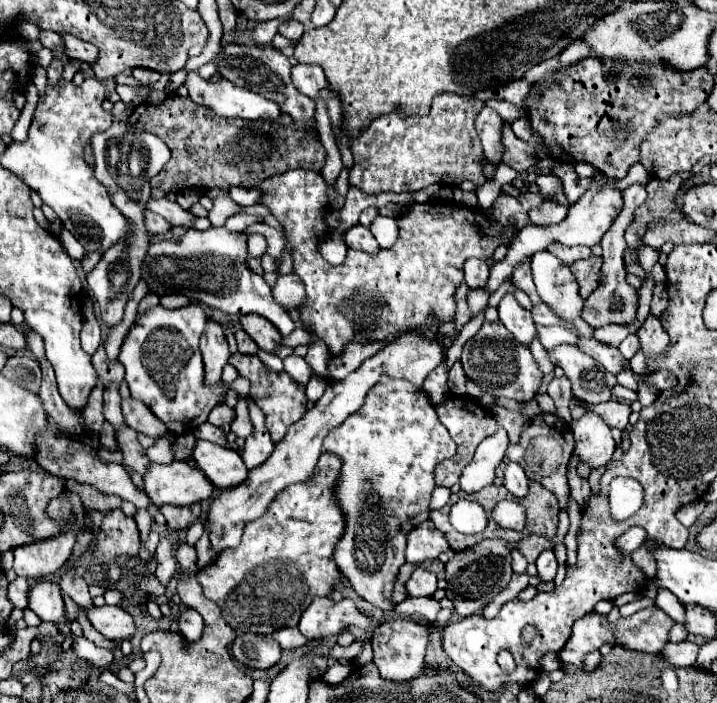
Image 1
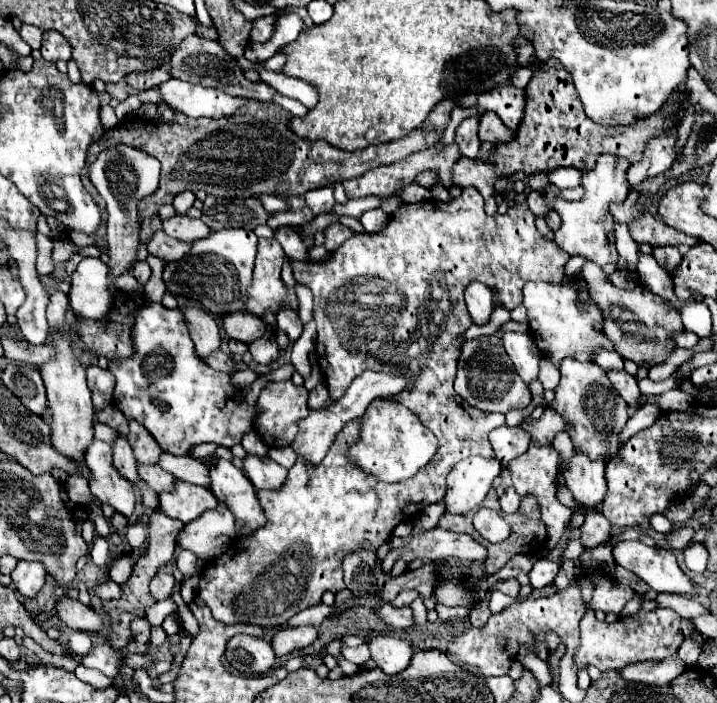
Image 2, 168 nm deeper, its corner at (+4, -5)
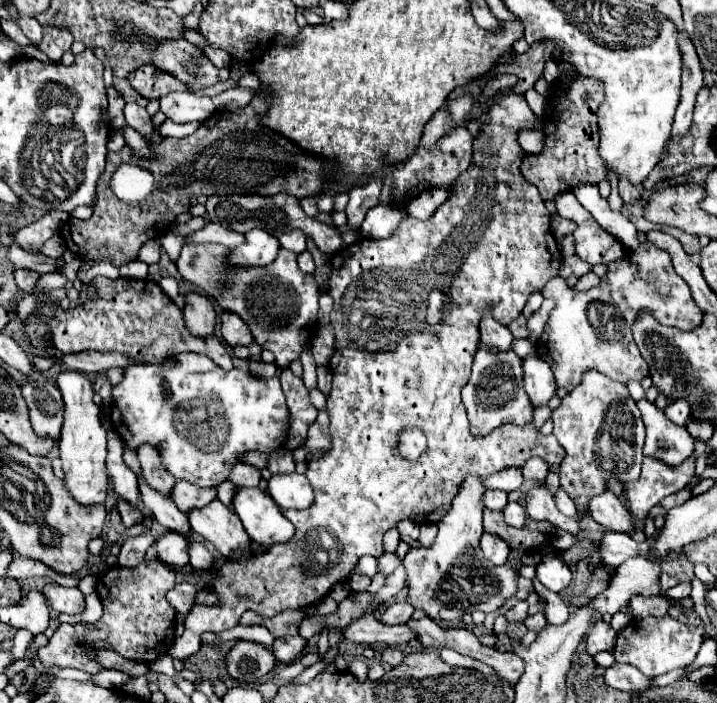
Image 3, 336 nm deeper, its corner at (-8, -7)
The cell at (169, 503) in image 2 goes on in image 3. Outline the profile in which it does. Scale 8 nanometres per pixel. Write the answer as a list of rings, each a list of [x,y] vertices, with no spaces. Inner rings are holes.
[[[220,499],[188,511],[188,521],[192,531],[210,541],[226,559],[244,561],[244,557],[252,555],[250,537],[244,531],[240,517]]]

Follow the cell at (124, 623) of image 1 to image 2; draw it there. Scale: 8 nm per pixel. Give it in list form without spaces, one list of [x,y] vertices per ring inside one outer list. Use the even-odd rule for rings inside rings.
[[[60,597],[60,599],[56,599],[54,609],[56,609],[58,619],[74,631],[80,629],[80,631],[94,633],[94,631],[102,629],[100,613],[96,613],[94,609],[90,609],[88,605],[80,603],[80,601],[74,601],[70,597]]]

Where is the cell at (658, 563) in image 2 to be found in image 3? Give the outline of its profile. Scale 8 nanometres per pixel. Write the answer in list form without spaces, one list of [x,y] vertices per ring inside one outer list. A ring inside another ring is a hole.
[[[606,533],[600,541],[600,561],[616,569],[630,557],[652,557],[652,547],[648,541],[636,543],[628,533]]]

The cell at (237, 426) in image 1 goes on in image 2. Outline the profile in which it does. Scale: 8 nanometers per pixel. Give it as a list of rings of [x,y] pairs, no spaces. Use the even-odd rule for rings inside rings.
[[[254,429],[244,435],[242,447],[248,455],[256,455],[256,457],[266,457],[268,455],[268,447],[262,443],[262,439],[258,437],[258,433]]]

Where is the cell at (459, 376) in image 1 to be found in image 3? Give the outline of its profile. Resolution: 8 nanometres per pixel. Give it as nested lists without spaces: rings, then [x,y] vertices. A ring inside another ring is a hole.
[[[521,314],[517,319],[509,324],[509,329],[514,337],[528,337],[528,329],[526,329],[526,318]]]

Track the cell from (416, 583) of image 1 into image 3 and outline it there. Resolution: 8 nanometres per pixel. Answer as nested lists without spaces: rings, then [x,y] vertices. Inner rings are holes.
[[[398,601],[398,603],[392,603],[388,609],[384,609],[380,621],[388,623],[388,625],[400,625],[400,623],[406,623],[414,611],[416,611],[414,605]]]

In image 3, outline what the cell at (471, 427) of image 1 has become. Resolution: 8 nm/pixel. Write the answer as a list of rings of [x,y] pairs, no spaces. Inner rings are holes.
[[[498,75],[496,79],[490,79],[488,85],[484,87],[484,93],[480,97],[480,103],[486,103],[488,99],[492,101],[490,109],[488,109],[488,117],[490,117],[490,125],[484,127],[480,131],[480,135],[474,139],[474,145],[476,145],[476,153],[474,153],[474,159],[472,159],[472,165],[466,169],[464,175],[460,175],[452,185],[450,185],[450,197],[446,203],[442,203],[434,215],[426,221],[420,221],[412,215],[408,215],[404,219],[404,225],[400,225],[400,231],[396,231],[390,239],[384,239],[384,241],[376,241],[376,239],[360,239],[356,243],[352,243],[348,249],[344,249],[342,253],[336,253],[332,259],[330,259],[330,265],[332,265],[332,273],[330,273],[330,279],[328,279],[328,295],[334,299],[334,309],[332,309],[332,327],[334,327],[334,333],[336,333],[336,353],[332,355],[330,359],[330,371],[334,375],[334,381],[332,381],[332,391],[328,395],[328,413],[330,413],[330,447],[324,451],[324,455],[308,461],[308,469],[306,469],[306,477],[314,489],[314,503],[308,507],[308,509],[284,509],[282,515],[288,517],[288,521],[294,523],[296,527],[296,533],[290,541],[286,543],[276,543],[272,545],[266,553],[252,553],[252,557],[248,557],[244,563],[236,563],[236,561],[226,561],[220,571],[212,577],[212,589],[216,591],[218,595],[218,605],[194,605],[192,611],[188,613],[186,617],[186,623],[184,623],[184,635],[174,639],[172,647],[170,647],[170,655],[172,657],[178,657],[178,659],[184,659],[184,657],[190,657],[194,655],[198,649],[200,649],[200,635],[204,631],[226,631],[230,627],[234,627],[240,619],[240,615],[246,611],[246,609],[252,609],[256,611],[258,615],[262,617],[276,617],[280,611],[286,611],[286,609],[306,609],[314,603],[318,603],[322,597],[328,595],[328,591],[336,585],[336,583],[342,583],[346,581],[346,577],[350,575],[350,571],[354,569],[354,565],[358,563],[358,559],[362,555],[384,555],[384,545],[382,545],[382,537],[388,529],[394,529],[402,519],[414,519],[414,523],[418,525],[428,525],[428,523],[438,523],[444,513],[448,511],[448,505],[452,503],[452,497],[456,495],[456,489],[460,487],[460,481],[464,481],[464,477],[468,473],[480,473],[480,475],[492,475],[492,473],[498,473],[506,467],[522,467],[530,457],[540,457],[548,463],[548,467],[558,467],[562,461],[564,461],[564,449],[562,445],[556,441],[554,435],[542,435],[534,423],[528,423],[524,427],[516,427],[516,425],[504,425],[504,427],[498,427],[494,429],[492,433],[488,435],[472,435],[470,431],[470,421],[468,421],[468,413],[464,409],[464,403],[462,403],[462,397],[460,397],[460,389],[468,383],[468,377],[470,377],[470,367],[472,367],[472,359],[474,359],[474,353],[480,345],[480,333],[478,333],[478,323],[480,323],[480,317],[486,309],[486,305],[494,303],[494,317],[508,325],[512,319],[516,319],[528,297],[536,291],[542,291],[542,287],[560,273],[560,265],[562,265],[562,255],[558,251],[558,245],[556,245],[556,239],[550,231],[550,217],[548,217],[548,209],[538,193],[538,189],[534,185],[530,185],[524,175],[520,173],[520,161],[524,157],[524,151],[522,147],[518,145],[516,141],[516,135],[520,129],[542,129],[542,121],[536,119],[536,115],[530,111],[524,95],[504,95],[500,99],[496,99],[496,93],[500,91],[508,91],[512,85],[516,83],[516,75]],[[404,425],[416,425],[416,427],[422,427],[426,437],[428,437],[428,453],[422,457],[422,461],[414,461],[414,463],[408,463],[408,461],[402,461],[398,457],[398,451],[396,451],[396,437],[398,437],[398,431],[404,427]]]

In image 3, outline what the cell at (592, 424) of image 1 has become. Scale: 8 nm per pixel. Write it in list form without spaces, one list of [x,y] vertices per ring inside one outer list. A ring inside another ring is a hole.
[[[610,489],[600,495],[590,497],[588,509],[590,509],[592,519],[606,529],[612,529],[612,531],[630,531],[632,529],[632,517],[628,509]]]

